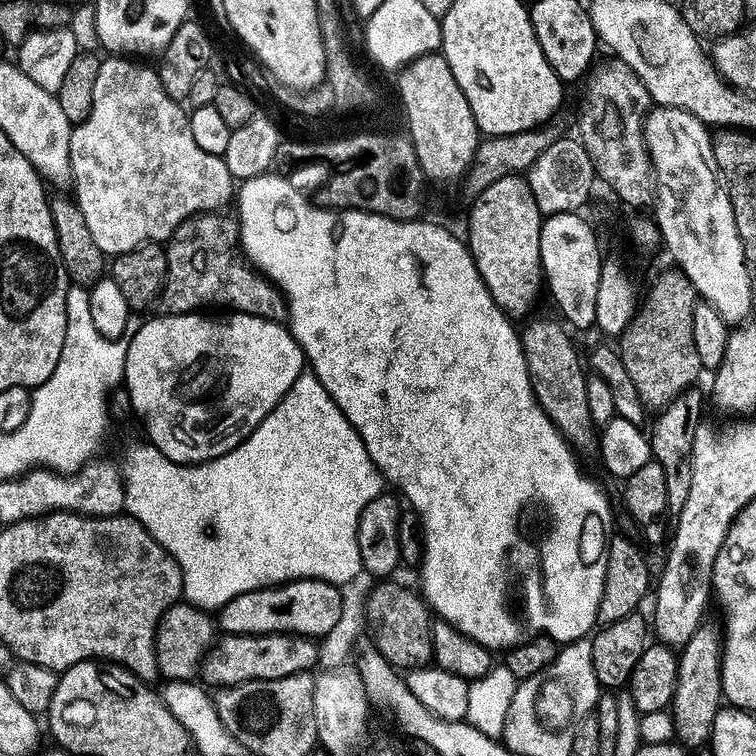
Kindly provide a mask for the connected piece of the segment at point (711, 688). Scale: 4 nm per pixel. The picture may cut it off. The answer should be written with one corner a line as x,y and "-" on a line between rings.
706,622
680,654
678,690
671,711
676,726
677,741
690,752
704,749
711,743
713,723
724,704
721,686
723,664
723,631

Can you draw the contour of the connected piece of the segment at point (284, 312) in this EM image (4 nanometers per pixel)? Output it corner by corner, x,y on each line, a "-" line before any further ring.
205,214
187,220
181,228
167,241
168,282
164,285
162,304
165,304
167,315
186,316
199,313
201,310
231,310
247,316
257,316
275,324
284,324
288,319
288,302
283,292
272,284
261,272
253,268
244,255
240,244
240,222
235,215

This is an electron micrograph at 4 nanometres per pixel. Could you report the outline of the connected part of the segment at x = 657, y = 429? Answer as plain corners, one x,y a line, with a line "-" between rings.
697,387
689,388
681,394
676,403
663,414
657,415
656,425
650,429
652,459
666,474
666,494
668,495
668,511
678,514
686,506
686,498
690,498
690,486
694,486
694,442
698,430
705,423
703,400
697,396

